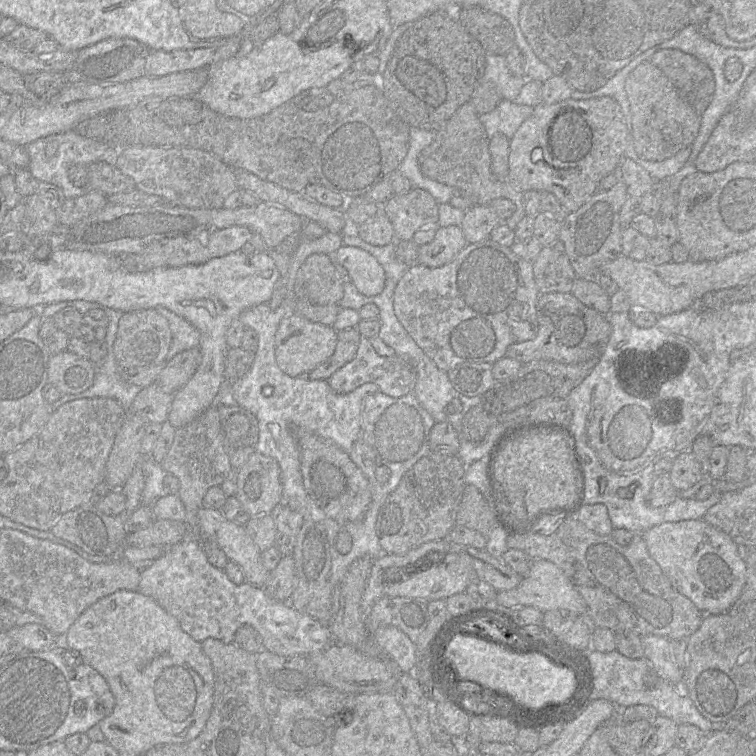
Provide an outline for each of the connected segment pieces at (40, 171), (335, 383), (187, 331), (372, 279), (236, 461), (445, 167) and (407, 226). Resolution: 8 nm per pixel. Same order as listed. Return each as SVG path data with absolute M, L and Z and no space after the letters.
M74 129L40 138L25 145L25 148L30 157L30 162L27 167L29 172L38 181L58 186L66 199L82 196L88 189L87 187L75 186L69 180L67 173L69 167L73 165L88 167L90 164L100 161L114 166L119 154L119 148L96 139L84 137Z
M361 337L355 357L337 370L327 381L338 394L347 394L365 383L376 384L382 393L398 398L413 392L416 384L414 368L397 355L383 357L376 353L369 339Z
M158 307L156 310L166 318L172 333L166 362L180 352L199 346L200 332L193 325L167 308Z
M342 246L334 254L350 276L350 281L364 296L379 295L385 287L385 272L378 261L363 249Z
M216 405L224 449L237 470L256 451L259 438L257 418L240 406Z
M469 101L456 111L446 125L436 132L433 141L421 150L418 156L419 168L428 178L463 190L473 205L489 205L495 199L512 201L516 206L515 212L500 223L514 230L526 216L523 193L511 187L506 181L494 177L491 172L489 143L490 138L473 104Z
M421 188L388 199L381 205L390 220L395 241L410 241L414 233L428 224L438 222L438 204L433 196Z

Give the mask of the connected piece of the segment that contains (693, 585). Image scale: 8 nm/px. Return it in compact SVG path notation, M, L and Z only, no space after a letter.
M703 519L665 522L642 533L650 556L656 561L674 588L689 598L704 614L720 614L729 610L738 601L747 578L747 564L740 548L723 531Z

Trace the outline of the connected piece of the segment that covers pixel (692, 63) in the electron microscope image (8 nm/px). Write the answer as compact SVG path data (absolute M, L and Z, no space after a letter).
M662 49L649 60L674 85L680 96L701 116L712 101L715 80L711 69L678 49Z

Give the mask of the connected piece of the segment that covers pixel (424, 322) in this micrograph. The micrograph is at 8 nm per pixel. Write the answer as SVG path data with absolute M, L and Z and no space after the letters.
M490 238L480 242L467 244L450 263L429 268L419 263L410 266L398 281L393 295L394 312L408 334L412 337L424 354L434 362L438 369L449 372L464 363L491 363L494 364L505 356L508 347L536 337L538 331L536 304L540 296L533 274L533 262L518 257L510 247L501 246Z

